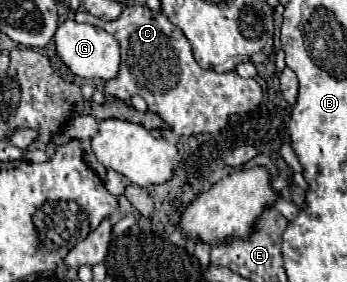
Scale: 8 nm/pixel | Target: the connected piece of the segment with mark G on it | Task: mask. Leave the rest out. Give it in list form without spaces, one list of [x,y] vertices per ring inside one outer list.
[[[64,21],[56,35],[54,35],[54,41],[56,41],[56,51],[60,55],[60,59],[64,59],[66,67],[78,75],[78,77],[84,77],[84,79],[102,79],[102,81],[110,81],[114,77],[118,77],[120,73],[120,47],[118,47],[118,41],[102,31],[100,27],[94,27],[94,25],[88,25],[88,23],[76,23],[76,21]]]

